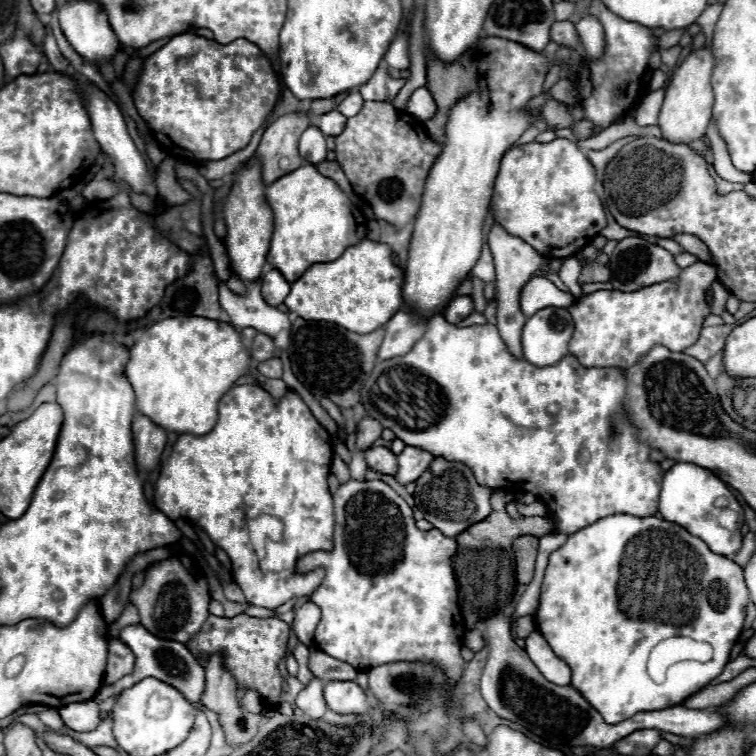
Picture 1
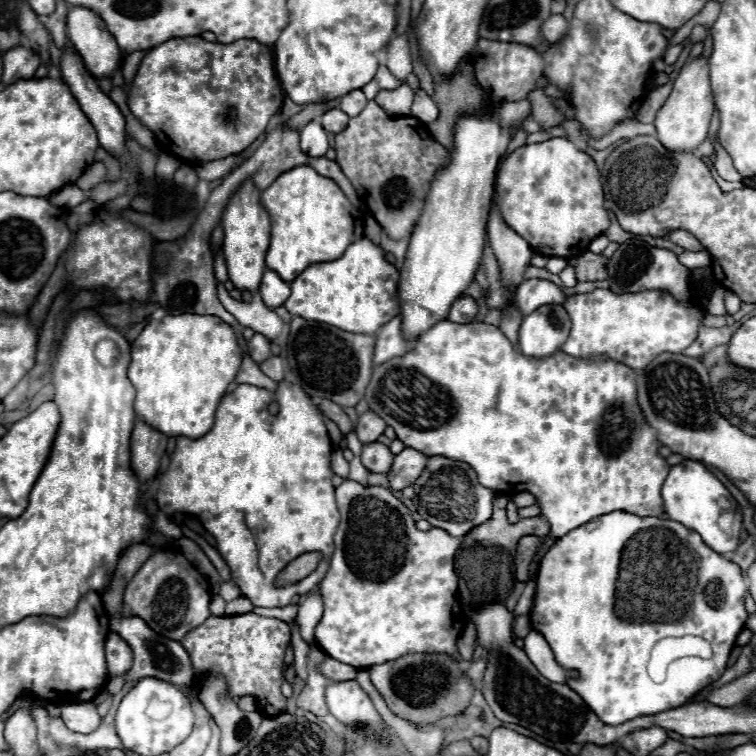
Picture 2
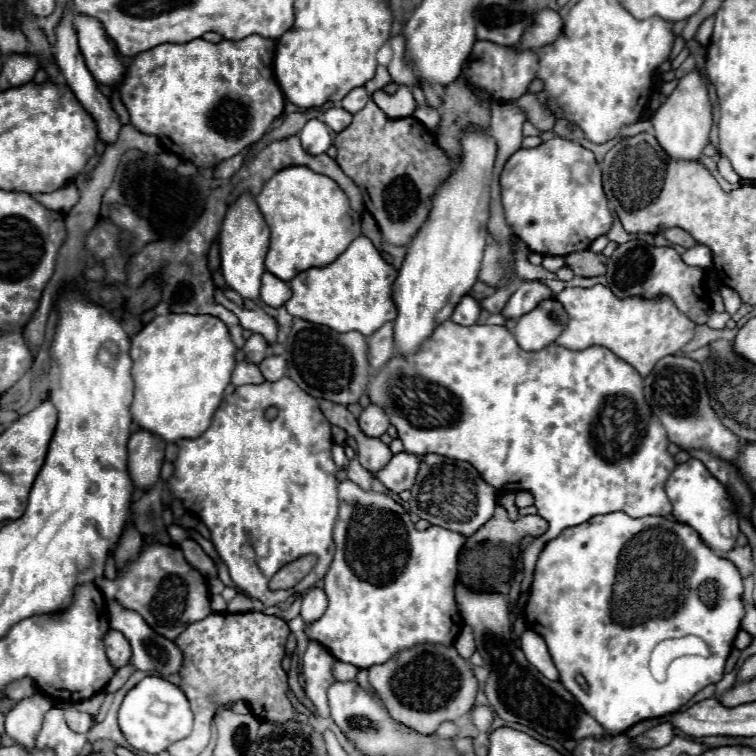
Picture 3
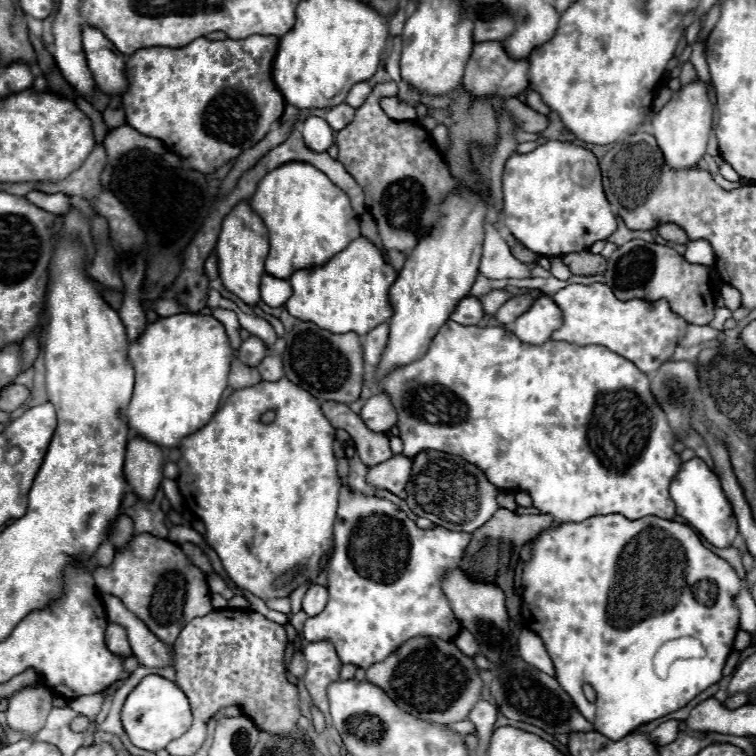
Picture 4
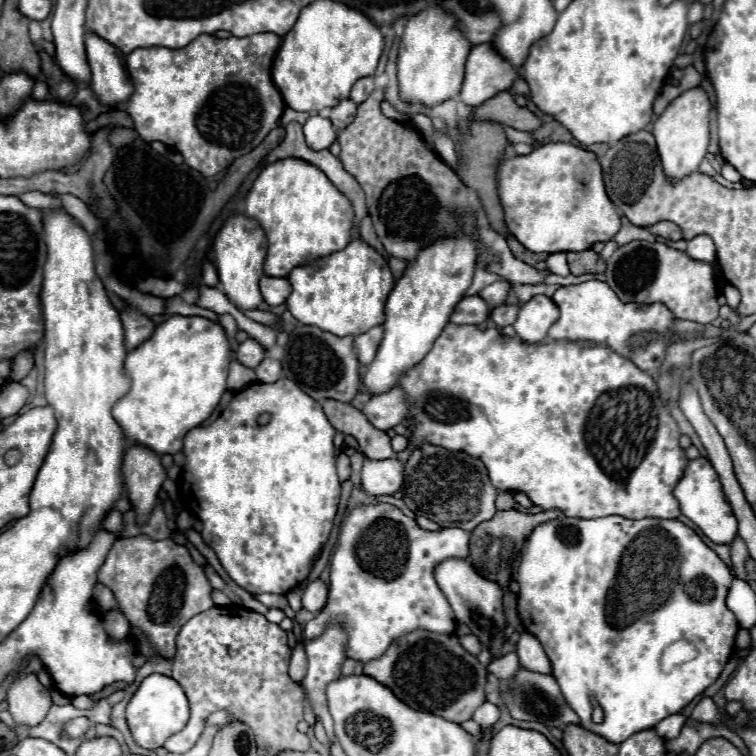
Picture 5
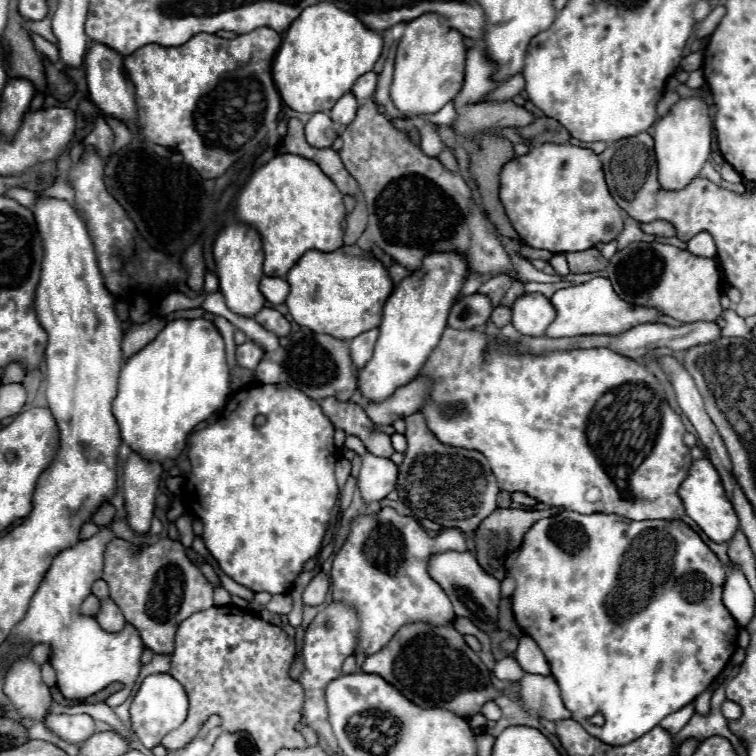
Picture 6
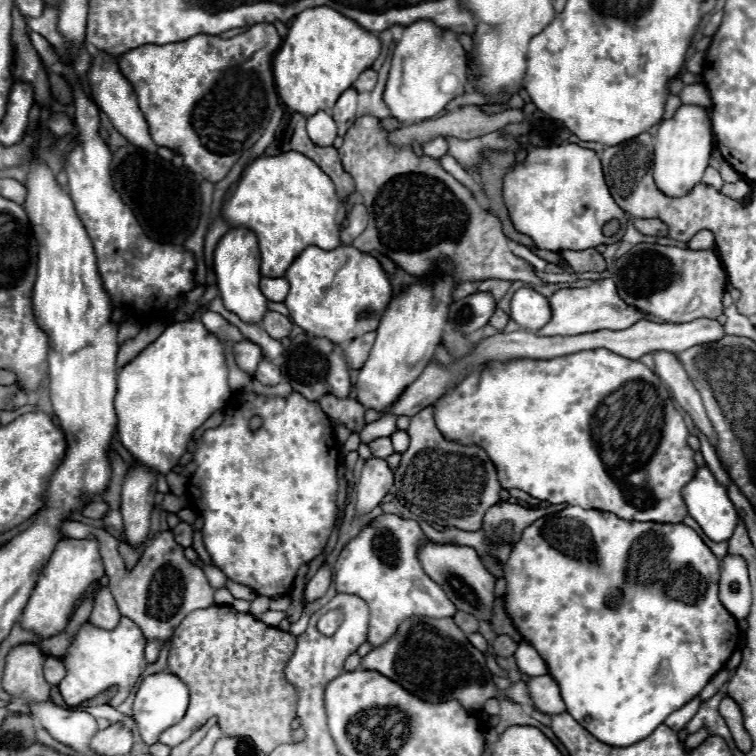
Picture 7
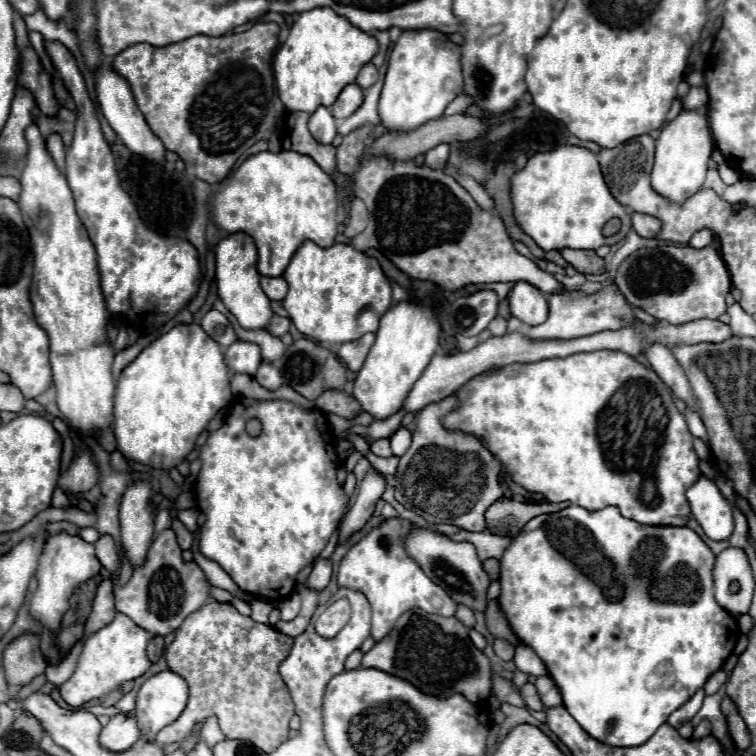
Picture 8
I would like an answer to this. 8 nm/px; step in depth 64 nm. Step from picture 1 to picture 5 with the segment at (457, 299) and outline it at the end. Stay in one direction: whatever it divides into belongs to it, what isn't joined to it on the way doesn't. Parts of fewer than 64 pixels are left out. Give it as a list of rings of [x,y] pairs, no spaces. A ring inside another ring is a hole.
[[[466,296],[456,304],[456,308],[454,308],[452,316],[450,316],[450,322],[460,324],[460,326],[480,324],[480,322],[484,322],[488,318],[488,314],[490,314],[488,306],[480,296]]]

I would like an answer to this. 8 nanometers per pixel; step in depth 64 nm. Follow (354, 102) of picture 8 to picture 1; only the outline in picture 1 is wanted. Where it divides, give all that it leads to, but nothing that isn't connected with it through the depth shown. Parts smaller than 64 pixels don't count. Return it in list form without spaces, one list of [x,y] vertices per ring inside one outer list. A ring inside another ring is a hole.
[[[332,110],[332,112],[320,116],[318,128],[322,130],[324,136],[338,136],[344,130],[344,124],[346,124],[346,118],[340,112]]]

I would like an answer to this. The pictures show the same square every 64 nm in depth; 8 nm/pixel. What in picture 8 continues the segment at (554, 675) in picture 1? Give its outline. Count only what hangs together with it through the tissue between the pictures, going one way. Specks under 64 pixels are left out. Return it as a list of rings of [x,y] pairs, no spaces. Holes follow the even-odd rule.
[[[518,646],[516,654],[514,654],[514,662],[518,666],[520,672],[524,674],[532,674],[532,676],[544,676],[546,674],[546,666],[544,662],[536,656],[536,652],[528,646]]]

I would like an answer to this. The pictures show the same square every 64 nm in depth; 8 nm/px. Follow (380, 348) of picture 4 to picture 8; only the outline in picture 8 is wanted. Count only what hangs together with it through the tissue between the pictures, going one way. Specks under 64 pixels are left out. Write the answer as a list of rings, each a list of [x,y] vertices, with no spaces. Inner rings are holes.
[[[364,334],[362,338],[358,340],[352,340],[352,342],[346,342],[340,346],[338,350],[338,356],[340,360],[354,372],[358,372],[366,360],[366,354],[370,350],[370,346],[374,344],[374,334]]]

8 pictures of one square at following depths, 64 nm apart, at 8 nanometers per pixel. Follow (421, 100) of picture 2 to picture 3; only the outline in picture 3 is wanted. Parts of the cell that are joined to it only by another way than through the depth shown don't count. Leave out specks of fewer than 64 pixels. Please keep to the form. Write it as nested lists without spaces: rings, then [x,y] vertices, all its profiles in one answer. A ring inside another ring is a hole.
[[[424,102],[422,106],[416,106],[414,118],[418,118],[426,128],[436,128],[436,124],[440,122],[440,116],[438,116],[438,110],[432,108],[428,102]]]

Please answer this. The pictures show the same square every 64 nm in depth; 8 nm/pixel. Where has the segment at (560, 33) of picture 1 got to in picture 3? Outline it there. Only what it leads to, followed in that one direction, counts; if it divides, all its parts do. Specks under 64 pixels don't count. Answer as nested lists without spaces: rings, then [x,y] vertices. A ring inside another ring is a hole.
[[[550,8],[540,10],[540,12],[536,12],[534,26],[530,30],[526,30],[522,42],[518,42],[516,48],[532,50],[538,46],[546,46],[546,44],[554,42],[554,38],[558,38],[560,32],[562,32],[562,16]]]

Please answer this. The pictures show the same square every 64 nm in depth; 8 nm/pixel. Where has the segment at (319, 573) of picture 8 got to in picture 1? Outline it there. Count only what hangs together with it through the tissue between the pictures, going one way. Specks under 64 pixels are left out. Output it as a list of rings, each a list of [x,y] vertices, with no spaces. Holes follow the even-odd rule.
[[[306,602],[298,610],[294,610],[292,630],[302,644],[310,646],[314,642],[314,630],[316,630],[318,622],[320,622],[320,608],[312,602]]]

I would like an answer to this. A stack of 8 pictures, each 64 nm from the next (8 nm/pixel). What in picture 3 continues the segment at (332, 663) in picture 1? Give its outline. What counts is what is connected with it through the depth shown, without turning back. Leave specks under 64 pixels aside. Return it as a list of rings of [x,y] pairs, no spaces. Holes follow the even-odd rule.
[[[334,662],[334,666],[332,666],[332,676],[338,682],[354,680],[356,674],[358,674],[358,668],[356,666],[350,666],[350,664],[344,664],[344,662]]]

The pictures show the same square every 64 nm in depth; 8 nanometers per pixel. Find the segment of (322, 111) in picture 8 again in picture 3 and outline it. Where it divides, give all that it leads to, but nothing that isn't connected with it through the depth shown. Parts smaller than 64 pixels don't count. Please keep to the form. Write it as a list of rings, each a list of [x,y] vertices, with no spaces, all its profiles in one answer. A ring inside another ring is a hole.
[[[316,118],[308,120],[308,124],[300,130],[300,140],[302,140],[304,150],[308,154],[314,154],[314,156],[324,154],[332,146],[330,128],[324,122],[316,120]]]

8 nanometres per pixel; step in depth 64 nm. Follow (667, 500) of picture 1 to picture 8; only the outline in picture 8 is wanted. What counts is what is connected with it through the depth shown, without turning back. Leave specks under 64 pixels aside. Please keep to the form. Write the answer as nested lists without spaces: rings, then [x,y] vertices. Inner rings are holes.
[[[700,476],[688,490],[686,500],[690,504],[692,516],[702,526],[710,540],[728,540],[734,530],[732,504],[722,496],[714,480]]]

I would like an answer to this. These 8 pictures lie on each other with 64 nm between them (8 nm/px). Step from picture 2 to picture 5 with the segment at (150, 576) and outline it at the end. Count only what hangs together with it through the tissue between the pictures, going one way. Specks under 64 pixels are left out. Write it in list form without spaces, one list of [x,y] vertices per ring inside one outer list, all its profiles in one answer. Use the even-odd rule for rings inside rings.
[[[140,534],[136,538],[116,540],[110,554],[108,554],[108,558],[106,558],[106,566],[102,566],[102,570],[98,570],[98,582],[114,592],[114,596],[120,602],[120,608],[122,608],[124,616],[128,618],[128,622],[138,626],[156,644],[160,654],[166,656],[166,658],[172,658],[174,652],[176,652],[174,640],[176,640],[178,630],[192,616],[214,608],[214,602],[210,598],[212,588],[210,588],[210,584],[204,576],[202,566],[198,566],[190,558],[190,552],[184,546],[180,546],[172,540],[150,540],[144,534]]]

